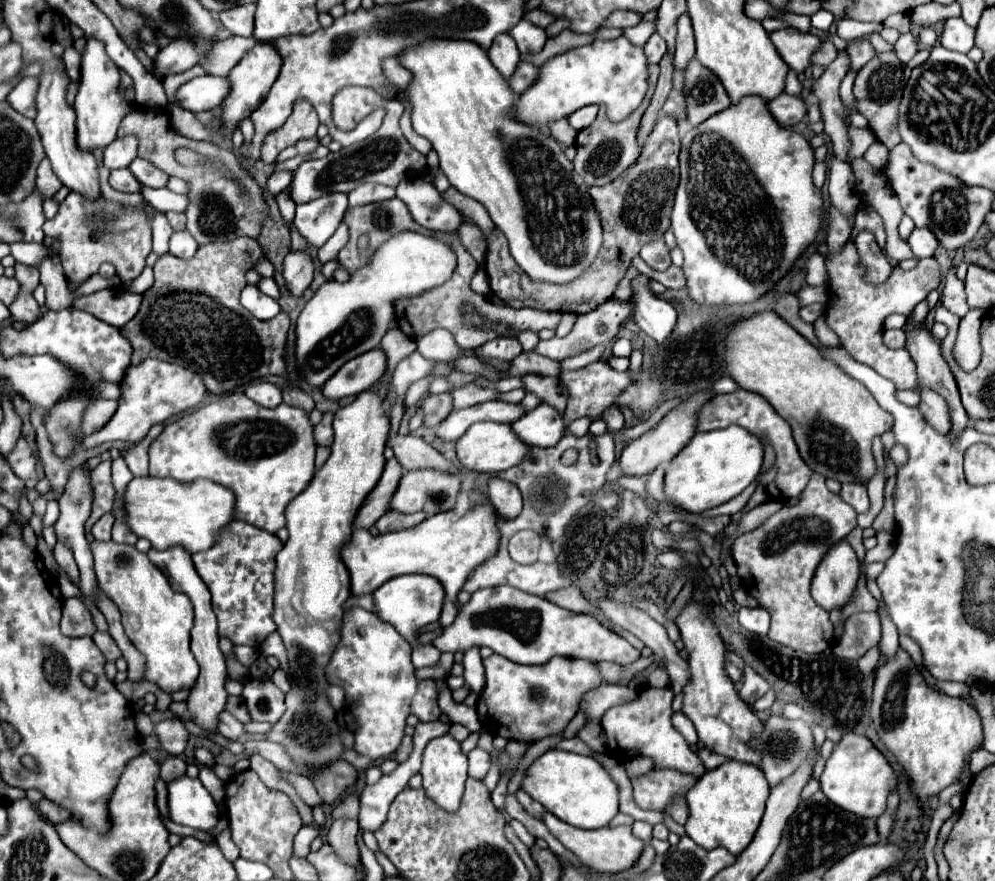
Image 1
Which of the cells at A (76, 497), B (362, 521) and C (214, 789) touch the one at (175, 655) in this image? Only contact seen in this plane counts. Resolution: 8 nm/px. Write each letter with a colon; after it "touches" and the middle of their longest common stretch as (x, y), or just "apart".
A: touches (93, 565)
B: apart
C: apart

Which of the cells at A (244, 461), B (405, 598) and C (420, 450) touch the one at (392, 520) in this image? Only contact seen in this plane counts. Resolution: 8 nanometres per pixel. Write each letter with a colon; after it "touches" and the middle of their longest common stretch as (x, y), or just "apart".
A: apart
B: apart
C: apart

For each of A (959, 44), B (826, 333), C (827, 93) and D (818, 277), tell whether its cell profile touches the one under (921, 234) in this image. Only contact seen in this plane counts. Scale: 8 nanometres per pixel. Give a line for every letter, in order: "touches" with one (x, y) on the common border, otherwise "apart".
A: apart
B: apart
C: apart
D: apart

